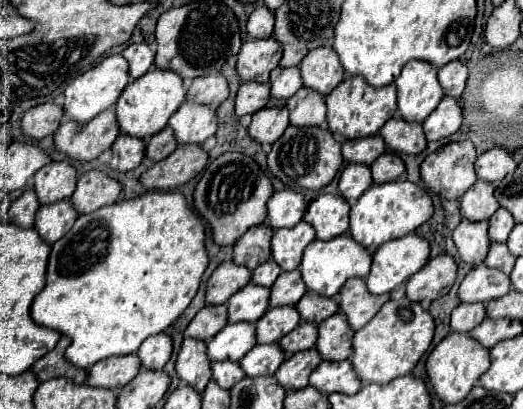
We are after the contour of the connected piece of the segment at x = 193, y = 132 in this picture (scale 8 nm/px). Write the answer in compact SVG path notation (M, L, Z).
M185 101L169 119L169 127L179 145L201 145L207 137L215 135L215 107Z

